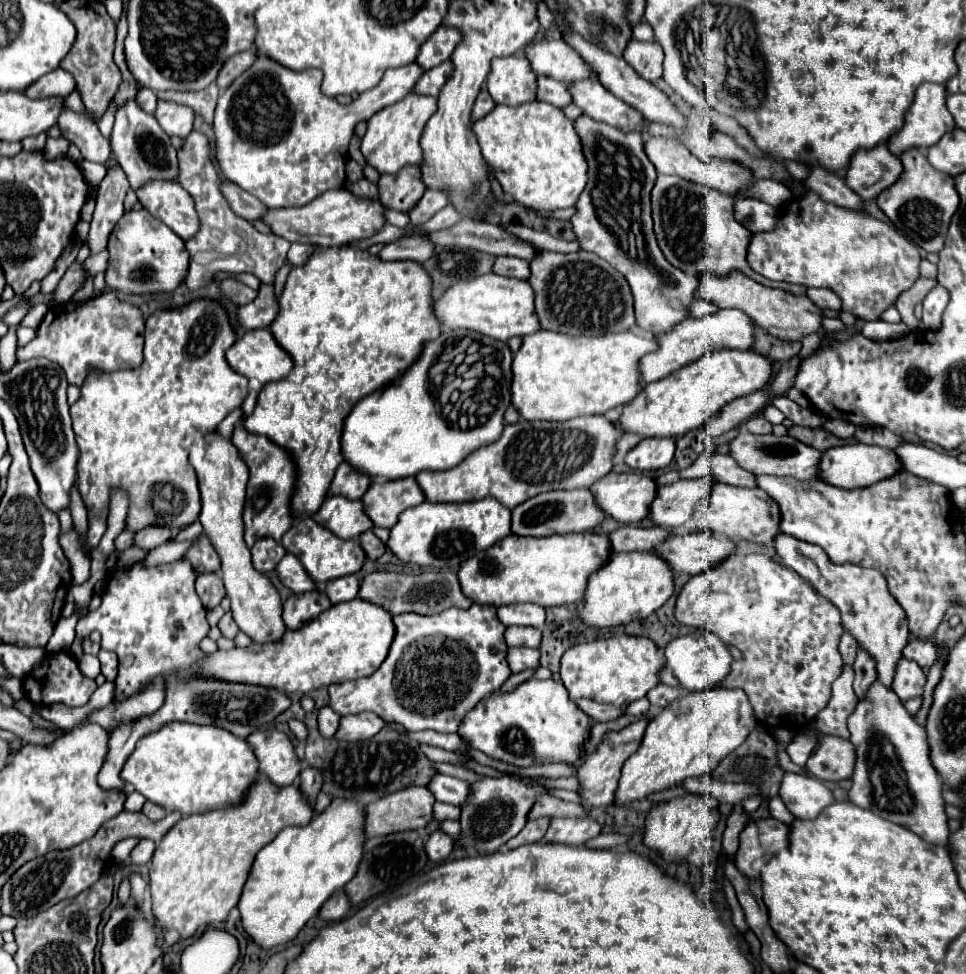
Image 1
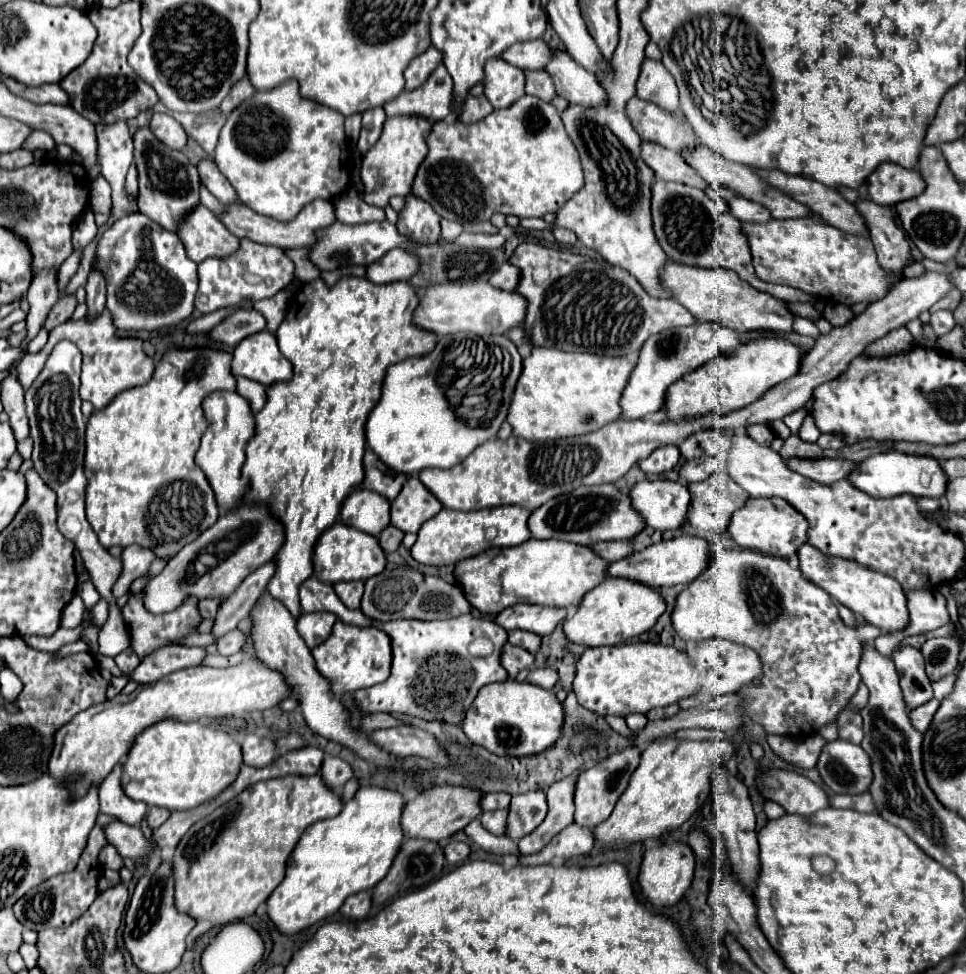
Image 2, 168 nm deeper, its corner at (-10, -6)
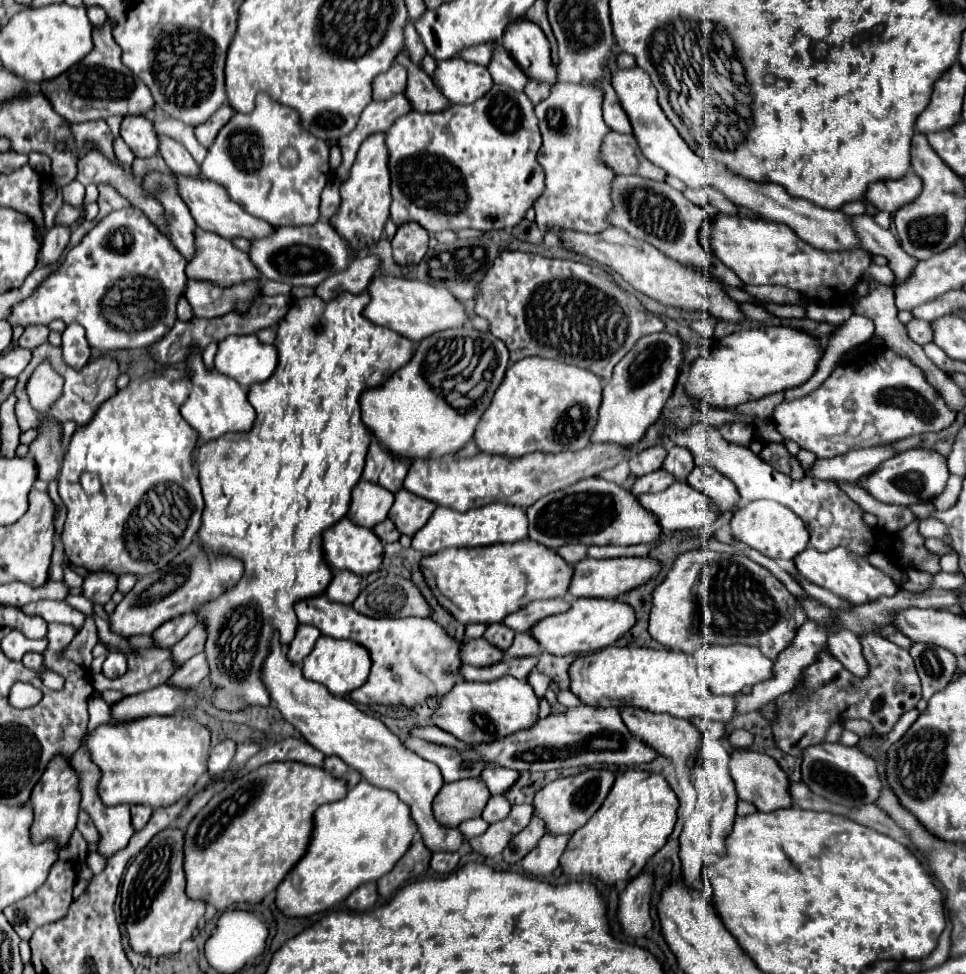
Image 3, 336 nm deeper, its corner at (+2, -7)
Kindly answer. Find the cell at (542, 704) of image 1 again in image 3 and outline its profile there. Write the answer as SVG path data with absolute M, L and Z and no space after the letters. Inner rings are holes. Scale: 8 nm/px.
M504 676L494 682L458 682L438 704L432 722L454 734L462 742L488 744L504 740L520 730L528 730L538 720L538 698L532 686L514 676Z

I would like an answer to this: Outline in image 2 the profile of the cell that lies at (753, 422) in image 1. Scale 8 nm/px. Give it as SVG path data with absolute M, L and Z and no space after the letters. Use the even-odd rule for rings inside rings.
M750 425L746 429L746 433L748 433L750 439L754 439L760 445L770 445L772 439L774 439L774 433L772 433L772 429L768 425Z

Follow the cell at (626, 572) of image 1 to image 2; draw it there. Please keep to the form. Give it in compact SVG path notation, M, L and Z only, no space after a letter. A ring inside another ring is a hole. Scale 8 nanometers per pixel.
M608 577L604 583L588 591L580 603L580 607L564 619L564 635L570 643L586 645L586 647L600 647L600 645L618 645L630 637L642 635L654 627L656 619L664 613L664 599L662 595L652 589L644 587L642 583L634 583L628 579L612 579Z

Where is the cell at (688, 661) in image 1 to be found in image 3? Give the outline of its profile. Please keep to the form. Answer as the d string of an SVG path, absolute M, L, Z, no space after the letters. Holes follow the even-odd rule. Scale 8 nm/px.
M702 644L694 654L698 674L706 680L710 692L714 694L736 694L744 686L754 686L756 682L762 682L772 676L772 662L762 656L762 652L754 646L746 644L730 644L730 646L718 646L718 644Z

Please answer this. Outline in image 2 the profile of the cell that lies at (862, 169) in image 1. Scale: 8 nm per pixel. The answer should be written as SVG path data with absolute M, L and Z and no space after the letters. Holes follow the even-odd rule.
M894 163L880 165L866 181L870 199L894 207L904 199L914 199L924 191L924 179L916 169L904 169Z

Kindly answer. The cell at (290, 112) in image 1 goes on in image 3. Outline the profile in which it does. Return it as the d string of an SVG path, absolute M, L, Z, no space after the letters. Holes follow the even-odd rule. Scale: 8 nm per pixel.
M260 92L256 96L256 108L252 112L236 112L230 118L230 122L218 132L200 168L204 178L224 186L228 196L236 200L236 204L240 204L248 214L262 218L274 226L302 226L318 222L320 192L324 190L330 176L328 144L316 136L308 136L300 124L298 112L284 104L278 104L266 92Z

